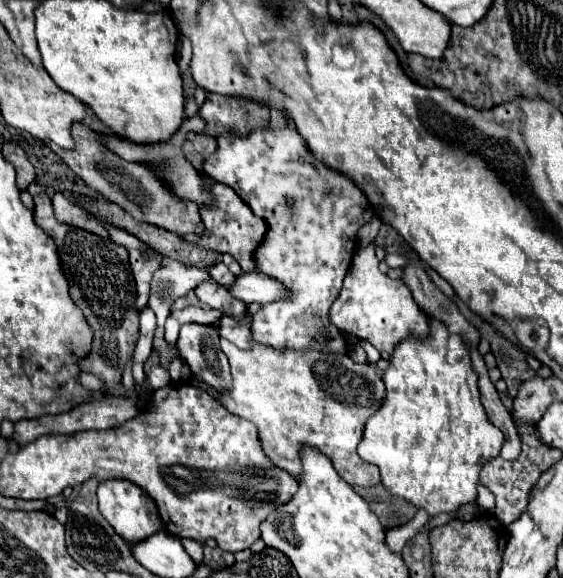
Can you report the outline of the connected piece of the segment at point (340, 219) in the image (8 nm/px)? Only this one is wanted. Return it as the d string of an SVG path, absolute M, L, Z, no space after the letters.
M292 125L284 129L256 129L246 139L238 139L232 133L220 135L218 149L204 161L204 173L212 179L232 187L244 203L262 217L270 231L266 233L264 243L256 251L256 263L260 273L278 279L292 293L290 301L278 301L272 305L262 305L262 311L252 319L254 341L270 345L274 349L320 349L320 341L328 339L326 327L328 309L342 289L342 281L350 269L352 255L356 251L356 233L370 219L370 205L366 207L364 195L348 181L344 175L328 169L324 163L316 161L308 151L304 139L294 131Z

